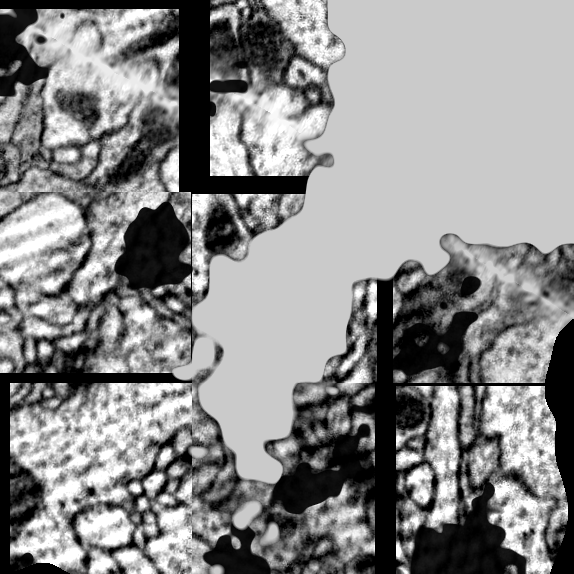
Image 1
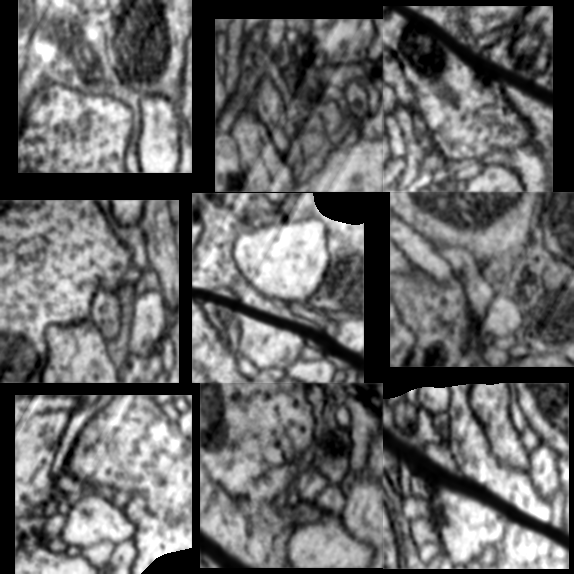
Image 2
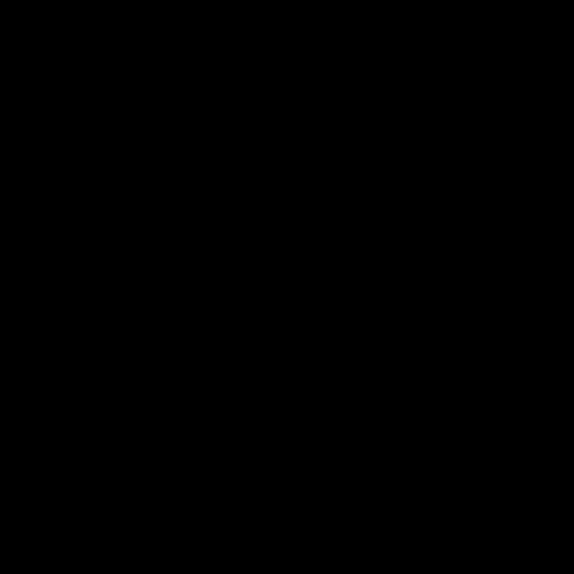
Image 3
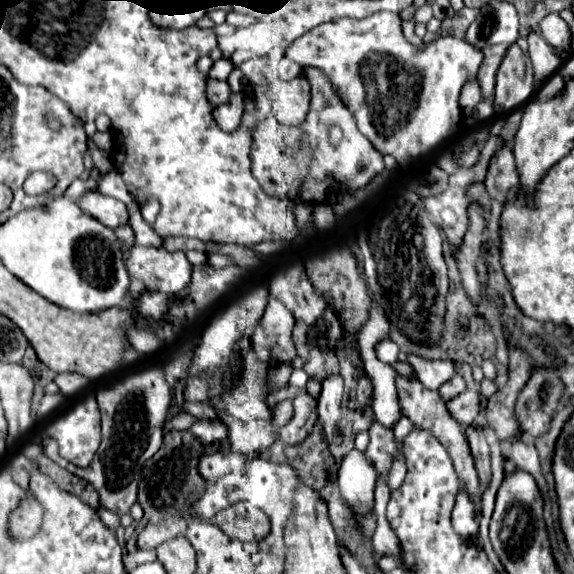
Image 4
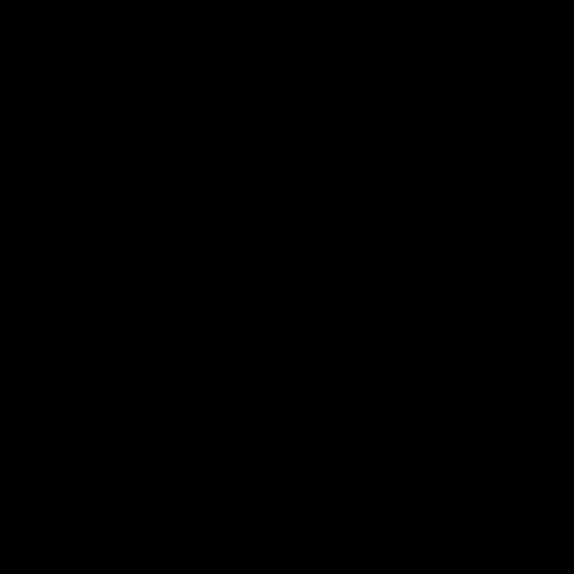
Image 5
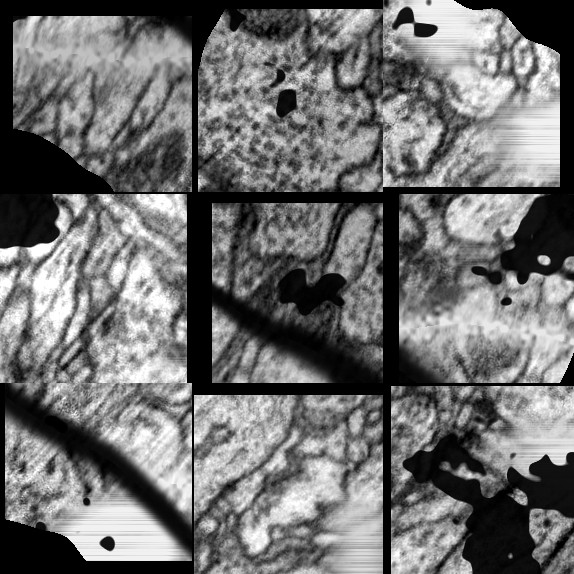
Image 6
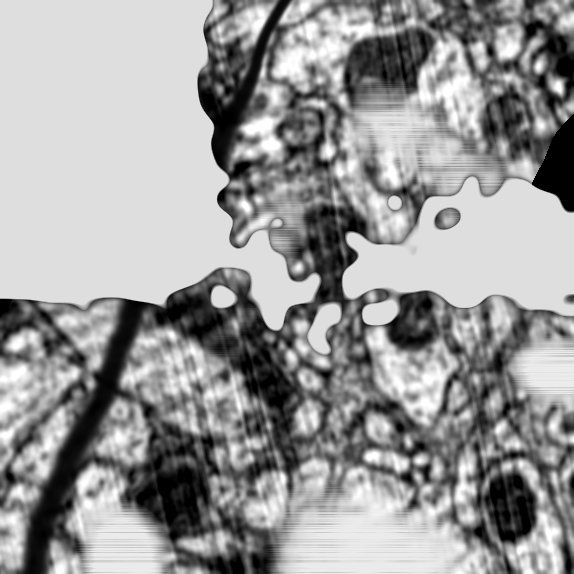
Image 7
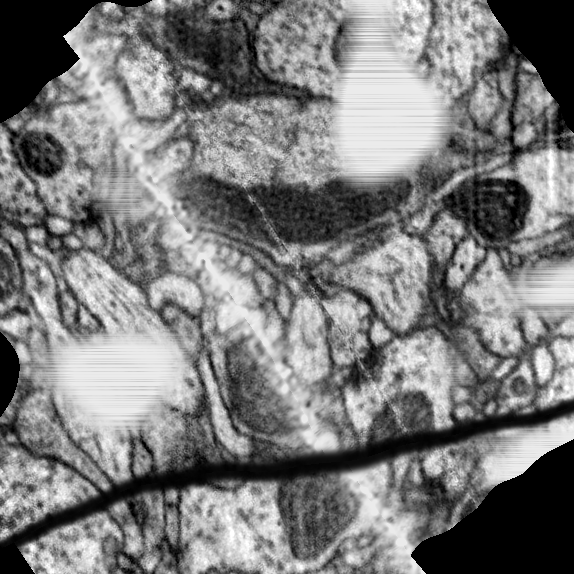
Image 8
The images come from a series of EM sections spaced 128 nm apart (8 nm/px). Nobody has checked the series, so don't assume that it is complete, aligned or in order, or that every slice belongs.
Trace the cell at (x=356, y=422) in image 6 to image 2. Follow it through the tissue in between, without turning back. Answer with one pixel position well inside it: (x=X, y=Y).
(x=317, y=373)

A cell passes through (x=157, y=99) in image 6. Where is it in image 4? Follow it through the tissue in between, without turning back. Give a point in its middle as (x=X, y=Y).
(x=340, y=425)

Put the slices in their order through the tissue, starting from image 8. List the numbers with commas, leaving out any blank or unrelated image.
8, 7, 4, 1, 2, 6

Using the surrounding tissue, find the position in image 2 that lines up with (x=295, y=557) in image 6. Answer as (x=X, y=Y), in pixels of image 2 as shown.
(x=272, y=291)

